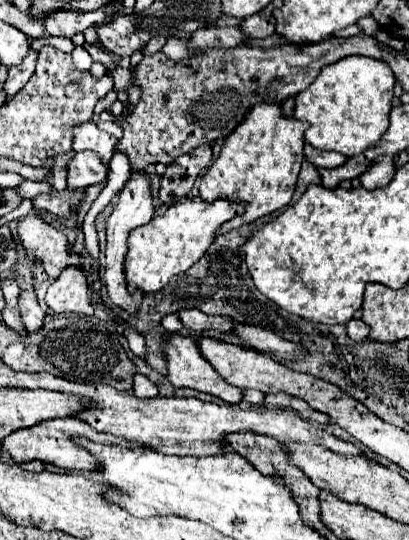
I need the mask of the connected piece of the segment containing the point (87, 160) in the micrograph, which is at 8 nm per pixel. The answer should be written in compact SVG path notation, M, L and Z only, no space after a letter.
M93 151L75 153L73 161L69 163L67 187L81 189L95 183L107 183L107 173L109 173L109 165L103 165L99 155L95 155Z

